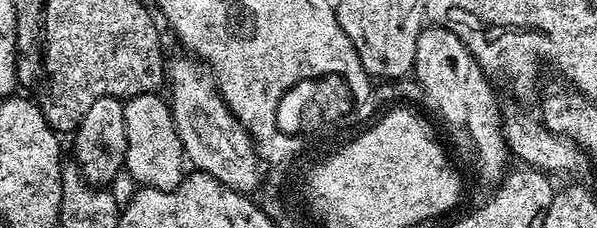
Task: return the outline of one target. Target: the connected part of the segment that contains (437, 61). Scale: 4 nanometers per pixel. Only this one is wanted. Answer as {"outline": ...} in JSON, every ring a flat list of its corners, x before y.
{"outline":[[430,24,422,28,417,40,413,73,416,83,423,87,431,104,433,103,451,124,465,128,465,133,477,152,478,175,485,181,500,182,506,172,505,164,511,161,502,129,502,106,489,86,490,78,481,64,473,58,471,51,467,51,465,44,451,31]]}

